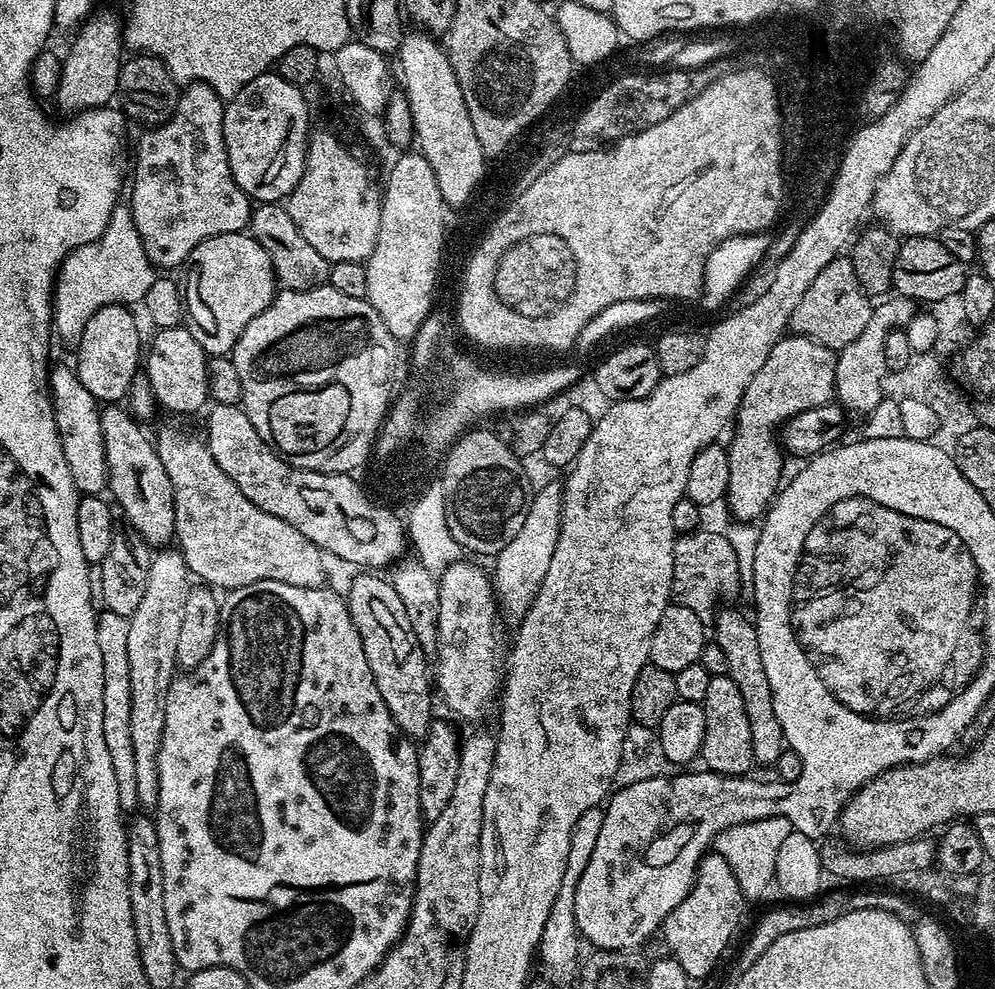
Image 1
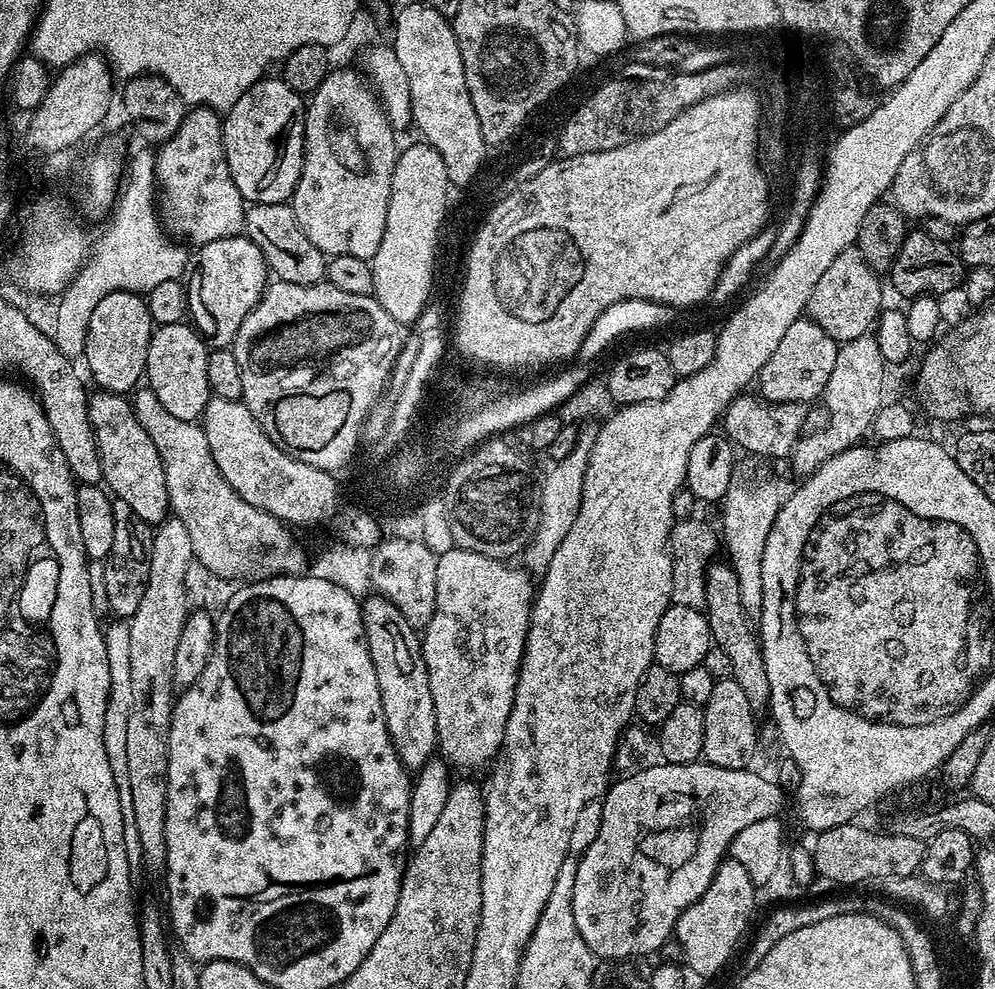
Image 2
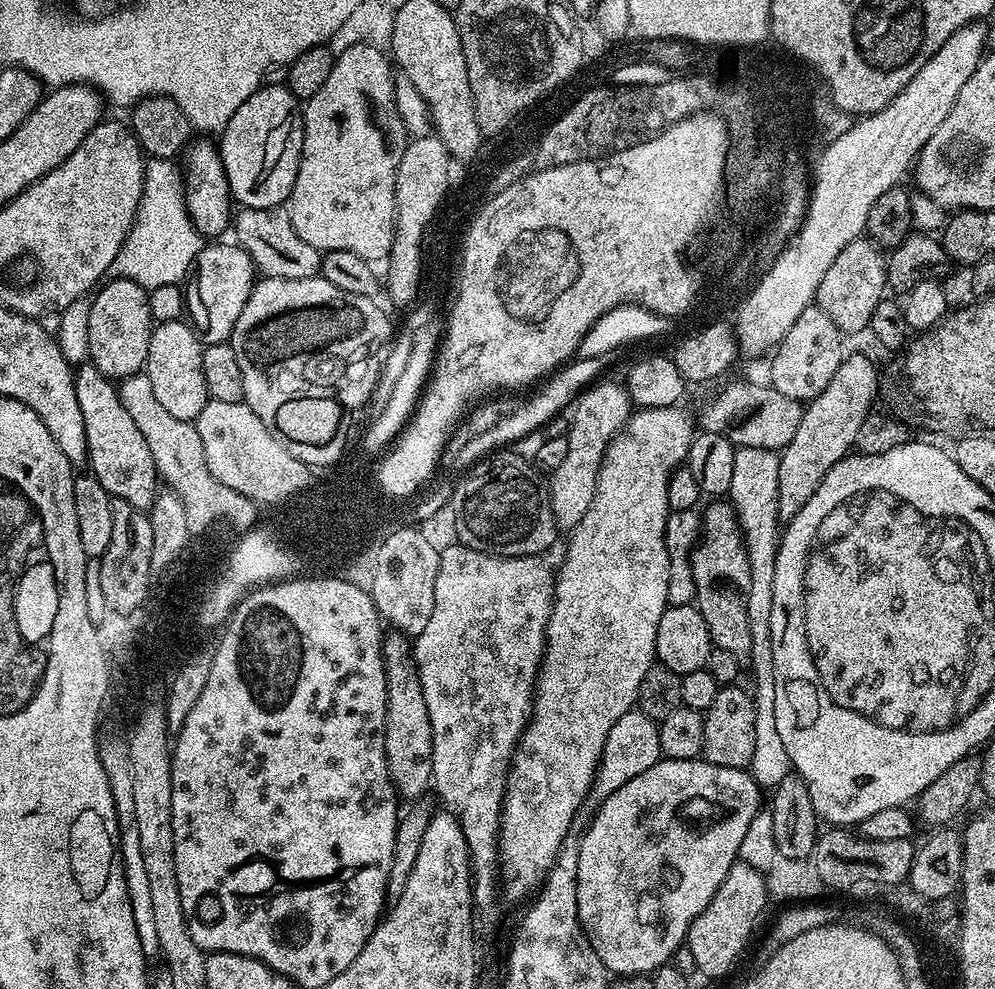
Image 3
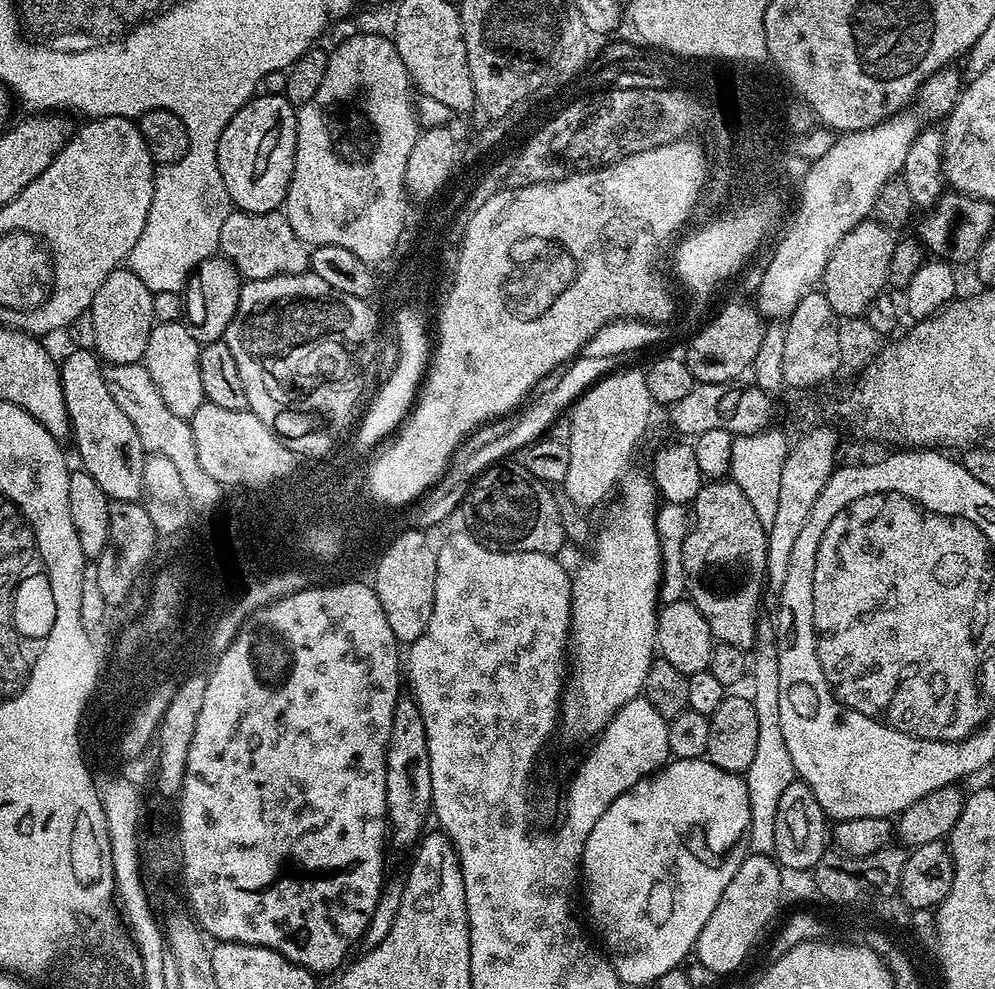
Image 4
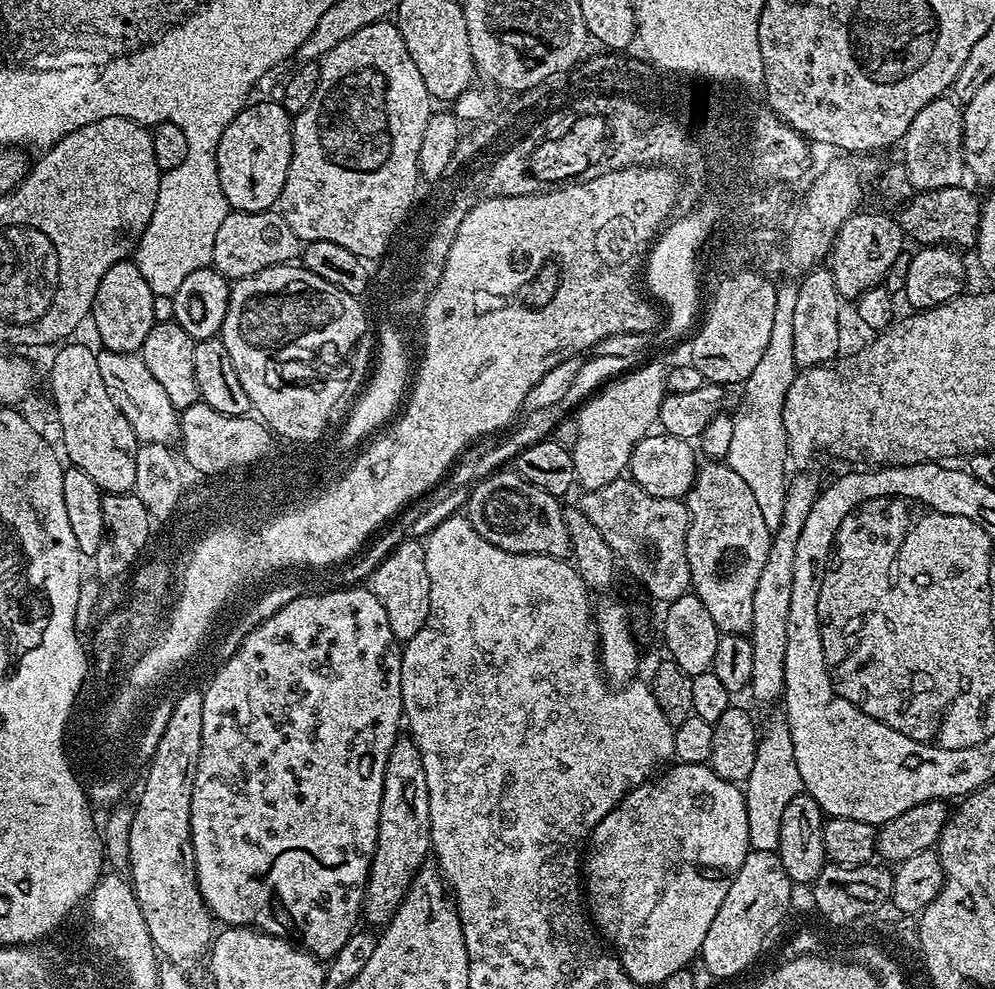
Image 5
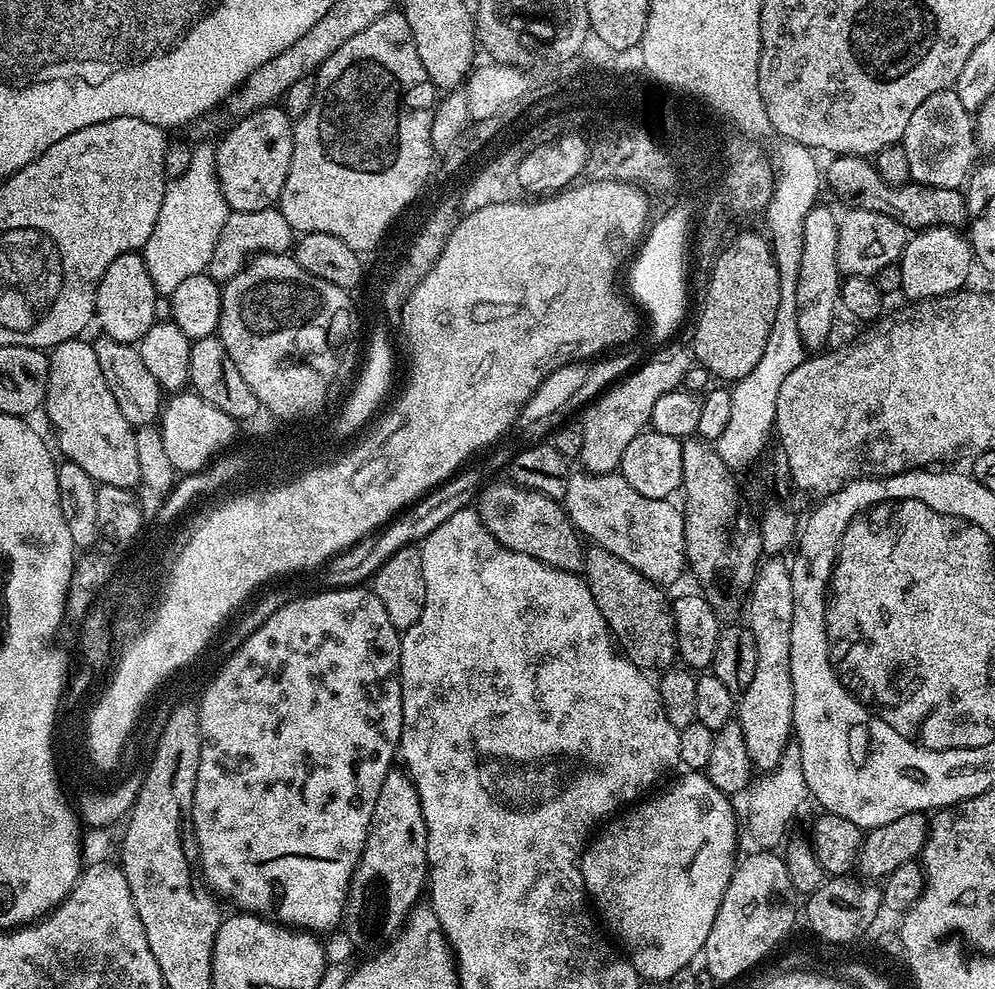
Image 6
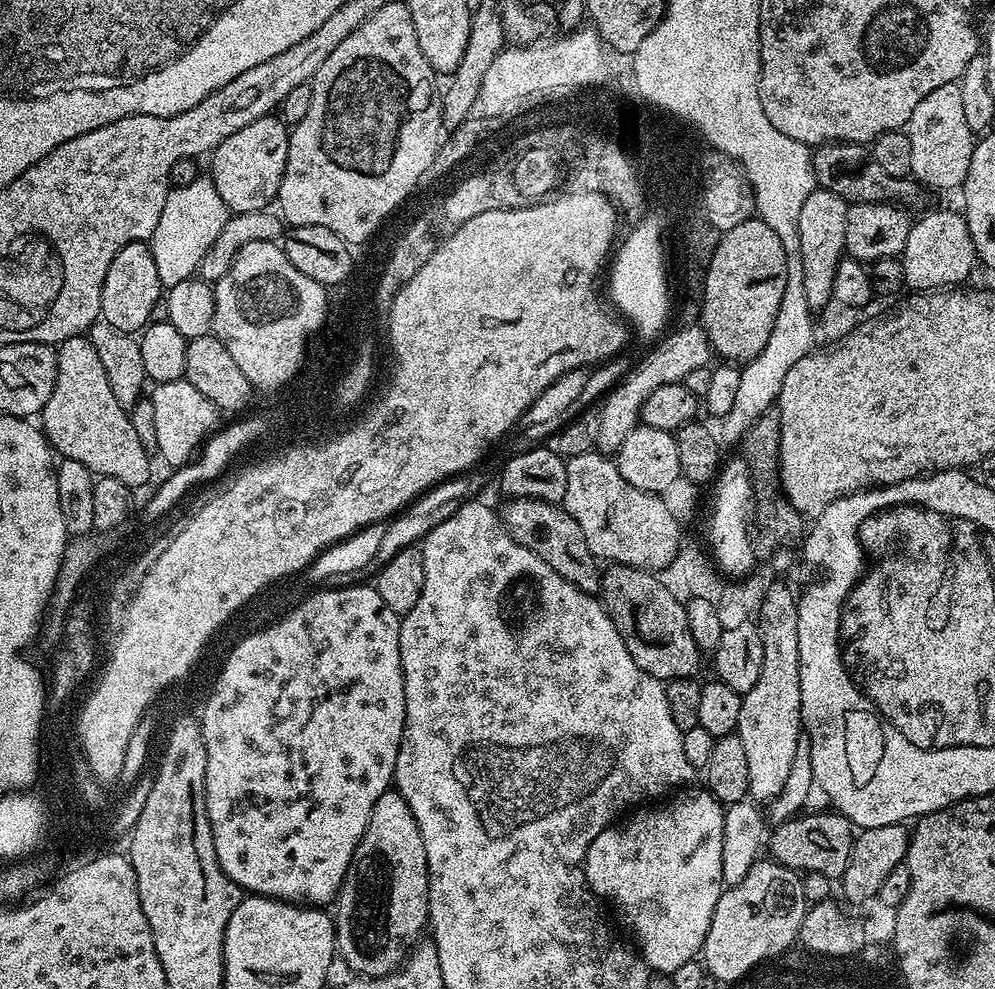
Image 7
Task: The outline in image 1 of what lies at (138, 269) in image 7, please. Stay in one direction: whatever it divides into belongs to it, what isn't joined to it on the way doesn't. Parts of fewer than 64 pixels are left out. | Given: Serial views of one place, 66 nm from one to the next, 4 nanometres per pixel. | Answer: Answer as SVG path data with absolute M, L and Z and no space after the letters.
M123 304L102 306L86 323L80 343L74 348L74 367L82 386L86 386L86 390L105 405L123 401L142 368L140 328L132 312L131 307Z

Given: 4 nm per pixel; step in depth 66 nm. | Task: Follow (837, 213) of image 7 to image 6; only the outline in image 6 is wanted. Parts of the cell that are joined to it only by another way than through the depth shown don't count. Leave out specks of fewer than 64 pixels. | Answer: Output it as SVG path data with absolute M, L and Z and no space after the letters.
M824 202L817 203L804 219L802 262L798 270L797 318L801 340L805 349L808 350L823 349L831 341L832 325L835 323L838 309L841 307L842 273L838 266L839 225L837 213L832 213L824 205Z

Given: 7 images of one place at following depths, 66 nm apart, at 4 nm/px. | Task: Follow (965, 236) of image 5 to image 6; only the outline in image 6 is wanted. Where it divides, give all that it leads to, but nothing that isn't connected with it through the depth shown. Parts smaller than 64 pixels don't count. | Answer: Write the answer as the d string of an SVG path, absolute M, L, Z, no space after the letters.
M833 155L832 160L826 164L826 184L832 187L832 192L848 208L861 208L862 210L874 210L880 214L893 216L900 224L909 230L921 230L930 227L950 227L959 229L963 220L969 219L968 202L965 193L959 187L936 187L934 185L922 185L909 182L898 186L893 186L878 174L875 163L866 156L838 156Z

